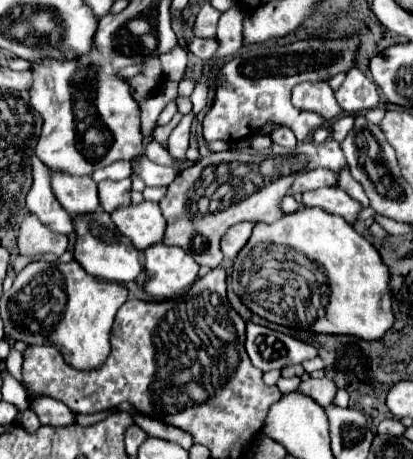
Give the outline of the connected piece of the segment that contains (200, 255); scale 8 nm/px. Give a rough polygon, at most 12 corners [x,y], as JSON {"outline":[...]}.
{"outline":[[328,137],[202,157],[160,201],[166,245],[218,267],[238,221],[278,221],[302,171],[346,165]]}

